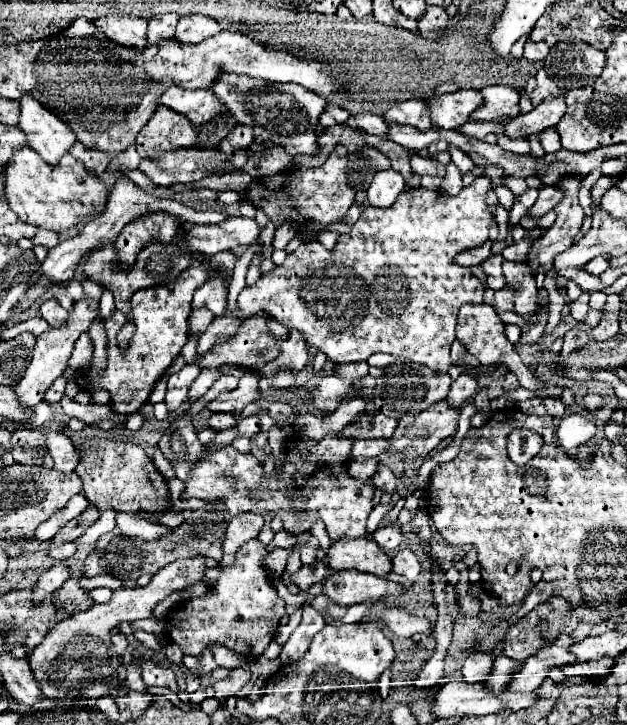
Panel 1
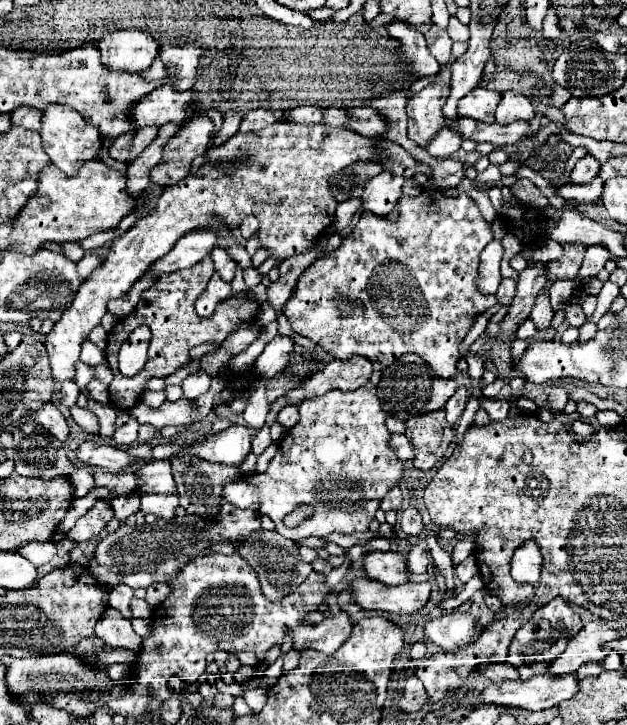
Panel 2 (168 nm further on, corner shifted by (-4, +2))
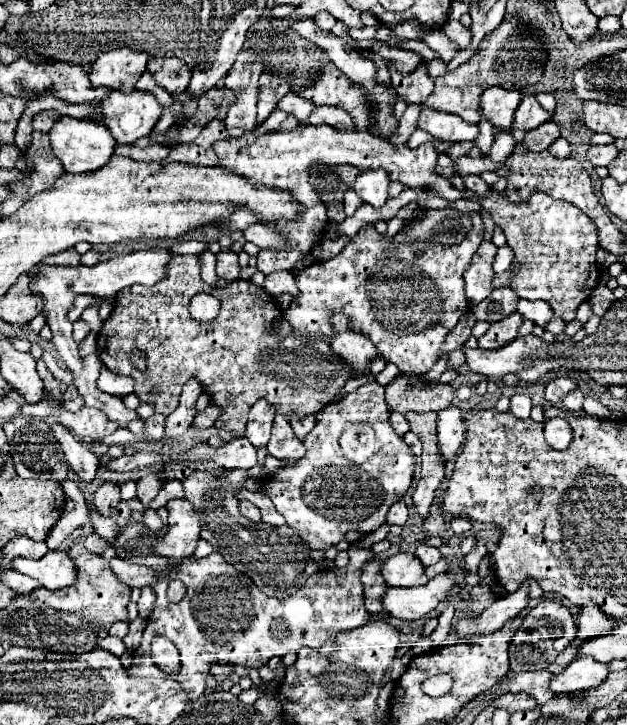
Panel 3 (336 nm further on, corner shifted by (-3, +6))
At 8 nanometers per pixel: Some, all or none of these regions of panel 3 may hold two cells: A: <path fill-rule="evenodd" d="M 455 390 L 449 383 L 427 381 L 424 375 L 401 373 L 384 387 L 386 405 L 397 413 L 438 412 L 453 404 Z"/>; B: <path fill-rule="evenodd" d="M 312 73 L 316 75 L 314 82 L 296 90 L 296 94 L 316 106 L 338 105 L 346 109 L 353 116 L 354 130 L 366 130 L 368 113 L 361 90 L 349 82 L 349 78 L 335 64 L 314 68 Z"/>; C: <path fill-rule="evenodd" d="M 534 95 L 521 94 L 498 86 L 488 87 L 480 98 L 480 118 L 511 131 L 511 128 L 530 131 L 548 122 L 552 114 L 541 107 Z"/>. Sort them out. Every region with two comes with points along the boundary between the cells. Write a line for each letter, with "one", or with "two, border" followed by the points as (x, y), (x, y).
A: one
B: one
C: two, border (523, 95), (513, 110), (512, 126)

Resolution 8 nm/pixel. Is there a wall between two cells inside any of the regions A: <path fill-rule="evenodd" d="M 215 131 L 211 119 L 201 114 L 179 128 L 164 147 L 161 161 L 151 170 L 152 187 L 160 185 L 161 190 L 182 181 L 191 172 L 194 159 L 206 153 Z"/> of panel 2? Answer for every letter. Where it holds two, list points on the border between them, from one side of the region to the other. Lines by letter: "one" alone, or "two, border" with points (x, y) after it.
A: one

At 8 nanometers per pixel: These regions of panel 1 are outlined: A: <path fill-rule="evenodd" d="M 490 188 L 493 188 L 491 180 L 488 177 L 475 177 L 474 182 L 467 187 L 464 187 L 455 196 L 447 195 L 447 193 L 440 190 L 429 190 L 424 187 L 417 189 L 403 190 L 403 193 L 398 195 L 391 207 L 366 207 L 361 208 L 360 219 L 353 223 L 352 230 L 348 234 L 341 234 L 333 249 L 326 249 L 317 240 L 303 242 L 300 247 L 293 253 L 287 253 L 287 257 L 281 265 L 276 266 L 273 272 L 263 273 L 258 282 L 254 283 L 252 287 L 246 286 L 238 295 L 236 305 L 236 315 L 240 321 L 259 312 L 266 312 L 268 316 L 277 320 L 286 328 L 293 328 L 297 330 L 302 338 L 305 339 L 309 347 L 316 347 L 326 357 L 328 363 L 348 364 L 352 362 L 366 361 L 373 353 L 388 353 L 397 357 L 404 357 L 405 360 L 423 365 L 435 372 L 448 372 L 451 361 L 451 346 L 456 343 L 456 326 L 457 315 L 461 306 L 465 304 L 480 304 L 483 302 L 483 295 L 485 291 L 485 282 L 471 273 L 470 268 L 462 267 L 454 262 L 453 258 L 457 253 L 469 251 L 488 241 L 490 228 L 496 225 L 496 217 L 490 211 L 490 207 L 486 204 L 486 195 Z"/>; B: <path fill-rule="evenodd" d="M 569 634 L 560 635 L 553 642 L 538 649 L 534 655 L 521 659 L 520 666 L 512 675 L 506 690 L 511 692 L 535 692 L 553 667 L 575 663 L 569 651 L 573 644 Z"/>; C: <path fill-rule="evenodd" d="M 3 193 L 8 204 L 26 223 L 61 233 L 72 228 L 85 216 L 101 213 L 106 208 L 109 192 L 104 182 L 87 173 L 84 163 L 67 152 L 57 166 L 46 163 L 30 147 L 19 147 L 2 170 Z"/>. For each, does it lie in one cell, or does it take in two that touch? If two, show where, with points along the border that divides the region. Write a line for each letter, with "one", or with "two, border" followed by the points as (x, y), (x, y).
A: one
B: one
C: one

